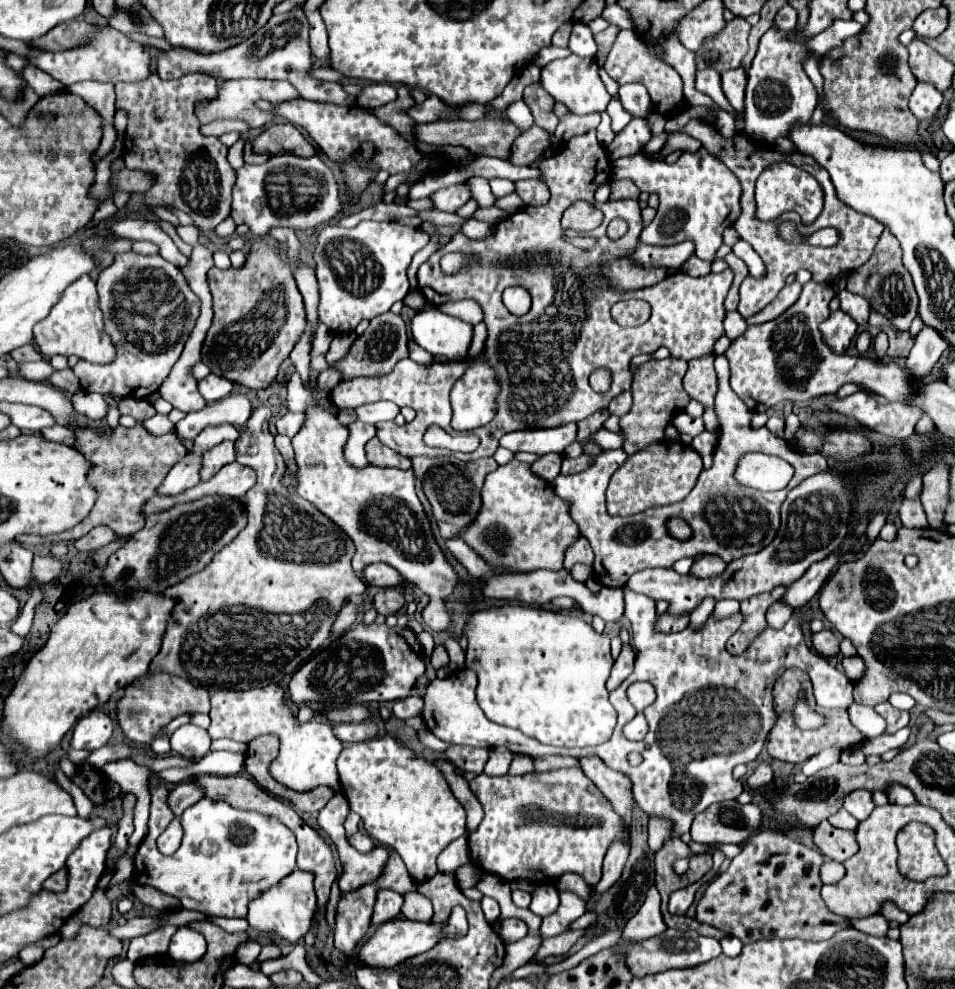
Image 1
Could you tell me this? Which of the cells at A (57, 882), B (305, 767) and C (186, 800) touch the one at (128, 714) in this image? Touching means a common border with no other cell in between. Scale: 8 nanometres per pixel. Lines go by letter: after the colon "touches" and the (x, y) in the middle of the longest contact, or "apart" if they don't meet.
A: apart
B: touches (209, 703)
C: apart

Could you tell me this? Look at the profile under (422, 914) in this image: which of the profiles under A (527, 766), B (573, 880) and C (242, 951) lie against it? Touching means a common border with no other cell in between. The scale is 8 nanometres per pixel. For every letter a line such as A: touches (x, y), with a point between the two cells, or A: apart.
A: apart
B: apart
C: apart

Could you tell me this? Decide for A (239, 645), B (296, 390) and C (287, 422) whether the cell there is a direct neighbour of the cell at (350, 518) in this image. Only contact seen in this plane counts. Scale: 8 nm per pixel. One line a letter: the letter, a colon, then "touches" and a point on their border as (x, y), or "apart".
A: touches (338, 526)
B: touches (311, 395)
C: touches (301, 426)

